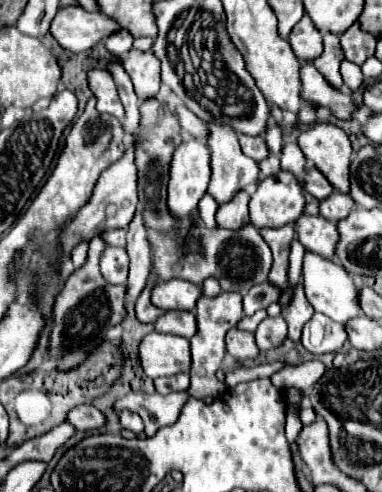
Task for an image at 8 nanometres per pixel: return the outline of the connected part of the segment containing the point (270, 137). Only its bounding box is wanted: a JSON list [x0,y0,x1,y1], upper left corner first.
[265,121,283,155]

